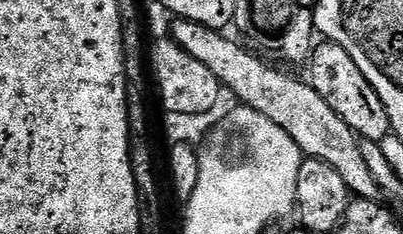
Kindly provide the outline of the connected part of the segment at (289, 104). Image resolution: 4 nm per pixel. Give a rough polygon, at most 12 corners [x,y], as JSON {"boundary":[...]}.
{"boundary":[[175,19],[169,36],[348,194],[379,197],[360,138],[310,83]]}

